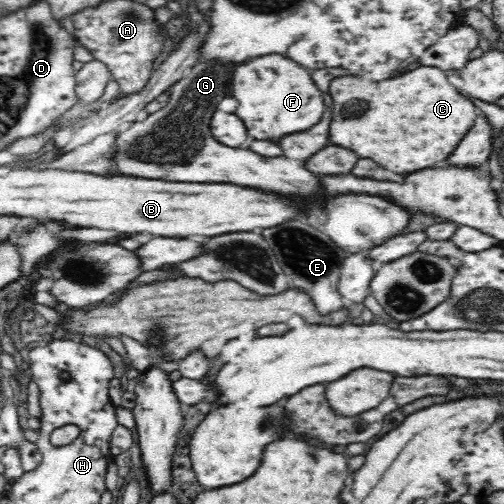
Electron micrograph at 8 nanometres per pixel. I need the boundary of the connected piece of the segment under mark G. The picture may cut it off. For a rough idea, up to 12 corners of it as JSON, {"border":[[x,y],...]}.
{"border":[[200,60],[166,106],[115,134],[108,174],[228,182],[310,198],[286,156],[222,145],[209,127],[230,66]]}

